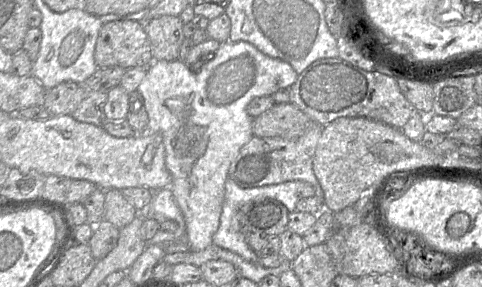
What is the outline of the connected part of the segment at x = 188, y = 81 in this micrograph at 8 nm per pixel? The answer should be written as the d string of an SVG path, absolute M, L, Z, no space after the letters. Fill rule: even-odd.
M228 41L225 43L221 43L221 46L216 51L214 56L207 59L207 61L202 64L200 68L191 68L191 66L186 64L183 60L153 61L153 63L147 67L147 73L136 91L138 91L142 95L145 108L148 112L148 132L159 134L163 139L163 144L165 148L165 163L168 171L172 176L170 189L184 217L185 241L190 246L190 250L201 251L213 244L213 236L218 230L220 224L220 216L225 195L225 184L229 178L230 165L239 154L241 148L254 137L254 118L252 118L247 113L247 106L255 98L262 96L272 96L280 89L290 88L296 82L297 77L298 74L289 63L276 58L272 58L259 51L252 44L244 41L234 43Z

